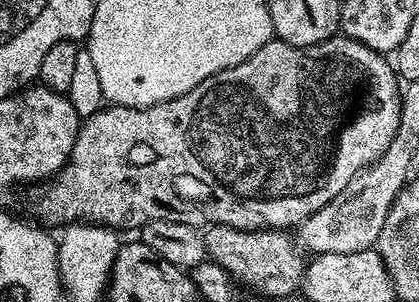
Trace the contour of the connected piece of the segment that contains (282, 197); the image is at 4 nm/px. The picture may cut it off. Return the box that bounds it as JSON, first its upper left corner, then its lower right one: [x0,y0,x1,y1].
[29,33,390,231]

